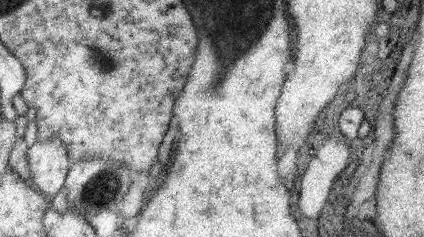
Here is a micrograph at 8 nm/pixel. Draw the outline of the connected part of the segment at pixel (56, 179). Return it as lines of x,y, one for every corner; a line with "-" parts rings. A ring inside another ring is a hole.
60,140
37,141
26,154
31,173
28,182
50,200
62,191
67,180
71,165
67,149

